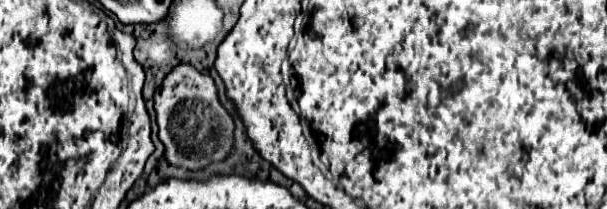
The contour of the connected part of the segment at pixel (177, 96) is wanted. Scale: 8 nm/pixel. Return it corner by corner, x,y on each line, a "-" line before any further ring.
191,64
175,66
163,80
161,88
155,92
155,112
157,112
157,126
159,126
159,140
165,146
165,160
171,166
185,168
191,172
199,172
213,162
223,162
235,146
235,118
223,108
217,96
217,84
209,74
201,74

